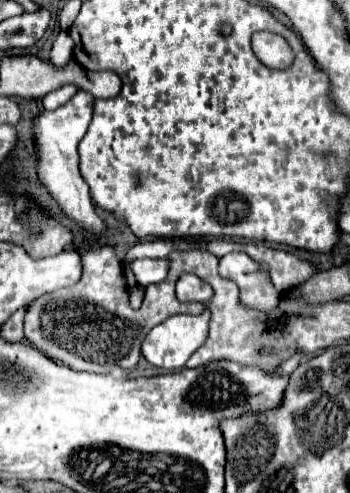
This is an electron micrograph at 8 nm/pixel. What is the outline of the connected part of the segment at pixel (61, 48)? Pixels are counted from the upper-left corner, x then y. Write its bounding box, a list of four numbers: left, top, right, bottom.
[50,34,72,67]

